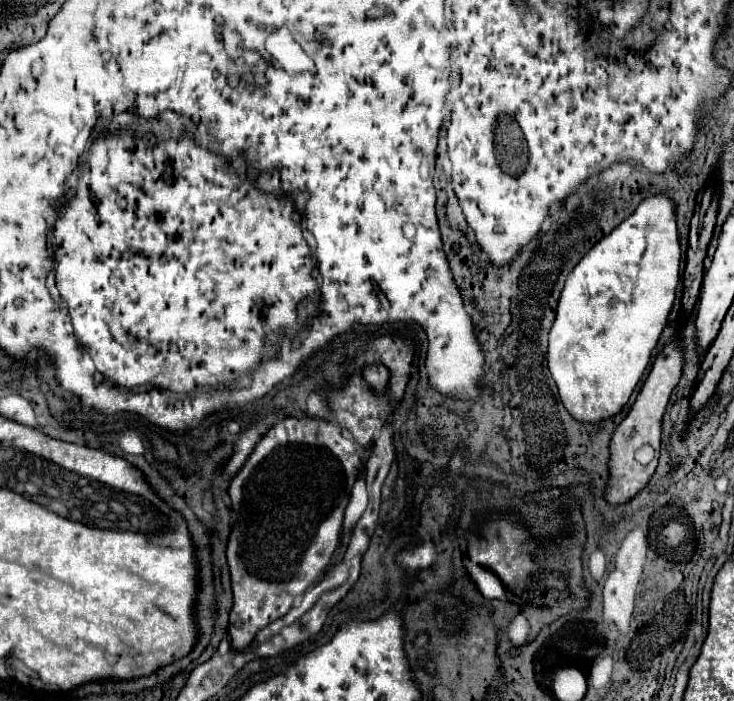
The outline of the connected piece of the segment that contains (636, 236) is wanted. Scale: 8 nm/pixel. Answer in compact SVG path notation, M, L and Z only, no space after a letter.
M654 194L642 200L632 216L594 244L572 270L562 290L556 320L550 330L548 366L562 404L576 420L600 422L618 414L618 410L622 410L628 402L668 322L680 280L680 256L676 204L668 194Z

